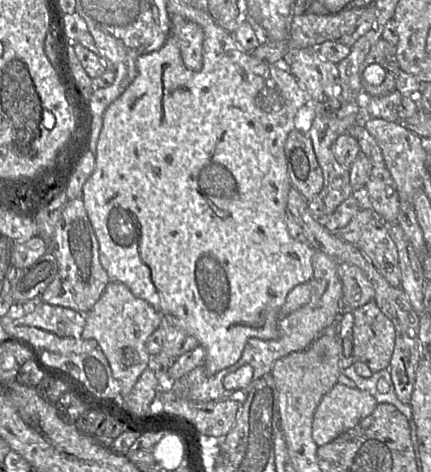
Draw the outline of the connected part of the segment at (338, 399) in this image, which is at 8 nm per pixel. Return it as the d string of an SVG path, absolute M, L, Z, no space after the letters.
M337 383L320 400L312 422L312 437L318 447L325 445L369 416L378 405L375 397L356 387Z

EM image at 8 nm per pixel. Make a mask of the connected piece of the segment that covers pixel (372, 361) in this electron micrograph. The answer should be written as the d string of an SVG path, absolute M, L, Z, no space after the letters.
M374 301L353 311L353 358L363 362L373 373L386 369L395 347L392 321Z

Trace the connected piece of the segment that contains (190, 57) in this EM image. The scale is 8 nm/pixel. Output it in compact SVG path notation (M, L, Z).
M180 15L171 16L170 35L178 44L183 63L193 71L201 70L203 66L203 29Z

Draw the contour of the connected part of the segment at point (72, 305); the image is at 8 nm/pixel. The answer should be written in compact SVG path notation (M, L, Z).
M82 198L69 200L66 203L61 218L56 225L54 235L51 239L51 245L48 245L48 251L52 252L56 257L58 271L54 280L40 295L41 300L44 303L69 308L82 314L88 313L102 296L110 282L110 278L99 261L99 243L88 218Z

